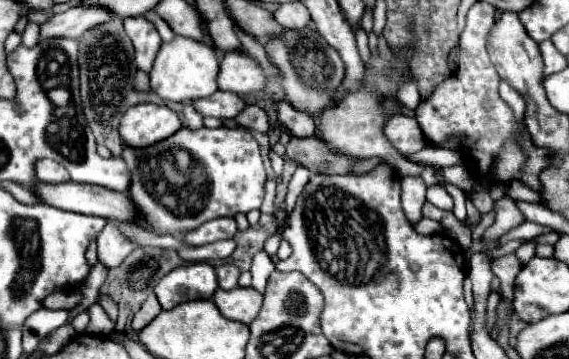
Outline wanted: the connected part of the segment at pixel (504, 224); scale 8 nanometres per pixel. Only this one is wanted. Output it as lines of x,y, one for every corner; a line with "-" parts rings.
504,196
500,202
498,202
498,208
496,208
496,222
484,232
482,238
486,240
492,240
492,238
500,238
504,234
508,234
512,228
520,226
524,222
524,216
522,212
518,210
518,206
514,204
514,200
510,196

